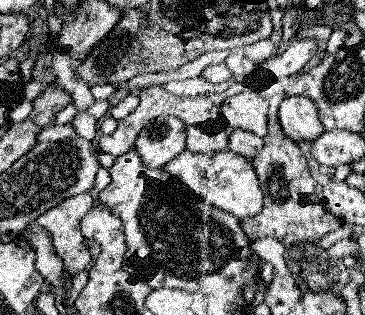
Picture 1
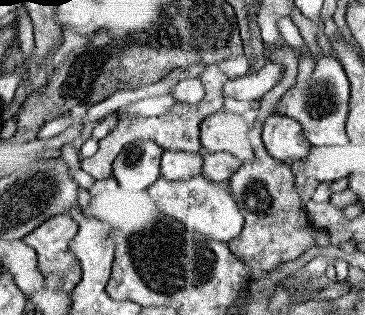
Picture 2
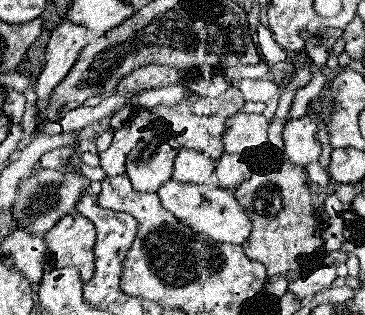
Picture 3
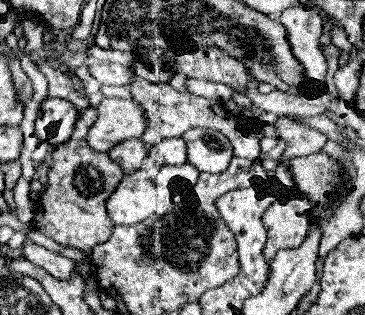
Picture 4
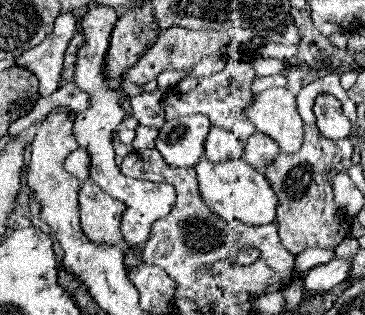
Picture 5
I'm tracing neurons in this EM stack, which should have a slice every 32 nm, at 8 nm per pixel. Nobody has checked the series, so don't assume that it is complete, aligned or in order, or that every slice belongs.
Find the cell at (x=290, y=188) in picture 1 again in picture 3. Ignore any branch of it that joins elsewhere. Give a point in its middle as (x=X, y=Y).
(x=288, y=233)

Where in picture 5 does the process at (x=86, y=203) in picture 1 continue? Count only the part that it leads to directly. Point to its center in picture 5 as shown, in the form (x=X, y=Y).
(x=100, y=216)

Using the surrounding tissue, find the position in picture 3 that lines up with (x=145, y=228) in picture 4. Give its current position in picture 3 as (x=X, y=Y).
(x=213, y=246)

